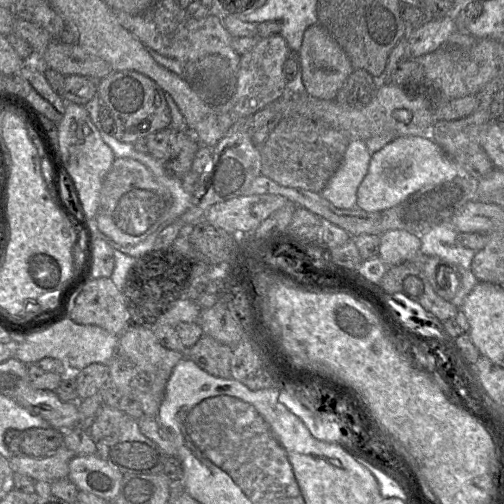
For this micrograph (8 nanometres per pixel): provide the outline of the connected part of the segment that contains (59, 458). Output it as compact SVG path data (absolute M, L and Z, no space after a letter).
M62 447L43 458L15 456L9 460L9 464L14 473L26 475L35 481L53 482L68 478L69 462L74 456L71 451Z

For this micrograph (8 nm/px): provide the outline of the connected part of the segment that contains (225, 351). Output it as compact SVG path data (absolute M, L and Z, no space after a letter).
M203 334L191 348L184 351L185 357L190 358L209 374L219 378L231 378L231 347Z

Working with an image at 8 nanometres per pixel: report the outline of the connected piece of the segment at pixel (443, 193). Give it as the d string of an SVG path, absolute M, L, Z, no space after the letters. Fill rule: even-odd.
M461 173L451 181L437 185L427 185L410 195L400 204L377 212L366 212L356 206L352 209L338 209L320 193L301 188L284 187L263 175L255 178L242 196L250 196L254 194L283 196L298 207L306 208L321 219L326 219L334 225L344 229L351 237L356 237L362 234L381 235L389 230L404 230L420 236L442 222L449 222L459 209L461 209L467 202L475 199L477 187L477 179Z

